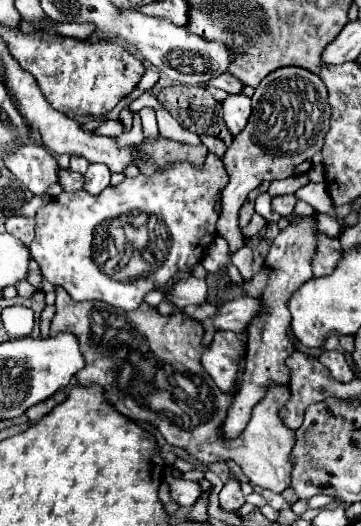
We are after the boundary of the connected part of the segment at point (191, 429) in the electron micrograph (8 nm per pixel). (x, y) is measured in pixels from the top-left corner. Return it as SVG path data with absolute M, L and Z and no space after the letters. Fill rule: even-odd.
M58 286L56 288L56 316L52 318L52 324L50 324L50 336L56 336L60 332L72 332L80 340L82 354L86 356L86 368L80 370L80 374L76 374L78 382L82 386L90 386L90 384L102 386L104 400L108 404L112 404L120 414L128 416L130 420L154 424L168 444L186 450L202 464L212 464L212 462L220 462L220 460L222 462L234 460L244 470L244 474L248 476L248 480L254 486L272 490L276 494L284 492L290 486L290 472L292 472L290 452L294 448L296 438L294 438L294 430L286 428L278 416L282 404L290 396L290 390L286 386L272 386L266 392L264 402L260 402L252 410L252 418L246 426L246 432L242 432L236 440L220 440L220 432L218 432L220 420L224 420L228 404L234 396L222 394L220 390L216 390L216 384L212 384L212 380L206 378L204 368L200 368L200 356L204 354L206 346L200 346L204 330L196 318L184 314L182 310L172 312L170 316L162 316L148 304L142 304L134 312L124 312L124 310L112 308L110 304L104 304L104 302L74 302L68 296L68 292L64 292L64 288ZM176 374L192 380L192 384L198 390L194 398L190 398L186 392L174 392L174 386L180 386L174 378ZM164 394L170 396L170 408L160 404L160 396L164 396Z

